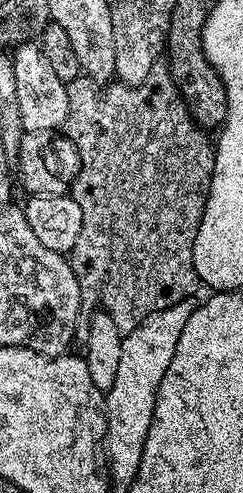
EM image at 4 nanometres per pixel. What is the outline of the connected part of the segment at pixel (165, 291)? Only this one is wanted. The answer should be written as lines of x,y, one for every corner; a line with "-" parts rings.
159,62
148,74
143,84
123,84
121,82
110,82
99,94
95,81
89,76
80,74
75,80
69,81
66,85
68,90
68,118
64,125
64,134
74,143
80,154
80,170
74,180
72,195
76,206
80,206
82,215
82,229
80,238
76,238
76,246
68,254
68,259
74,271
78,274
79,281
102,280
102,304
101,307
116,322
118,331
125,334
131,332
144,318
148,318
156,310
164,310
184,298
188,298
195,291
194,284
199,283
197,274
194,273
194,239
196,230
202,221
206,199
210,193
210,179
214,173
214,149
215,145
208,137
207,129
202,128
190,116
186,109
186,103
182,95
178,93
176,82
172,78
169,67

